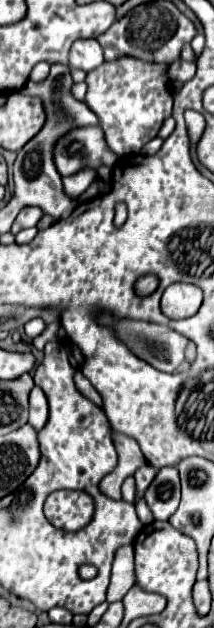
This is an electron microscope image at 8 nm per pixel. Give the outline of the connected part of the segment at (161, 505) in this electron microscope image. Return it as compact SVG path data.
M161 468L145 492L145 500L155 520L167 520L179 506L179 472L177 468Z

